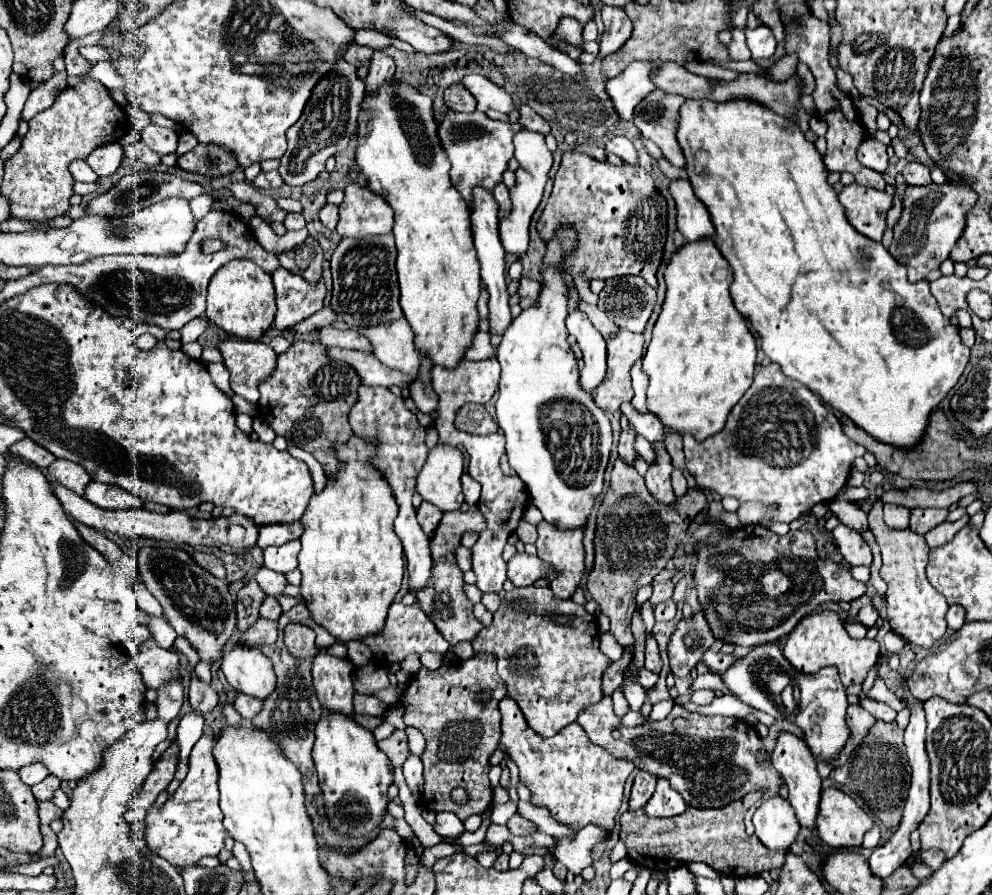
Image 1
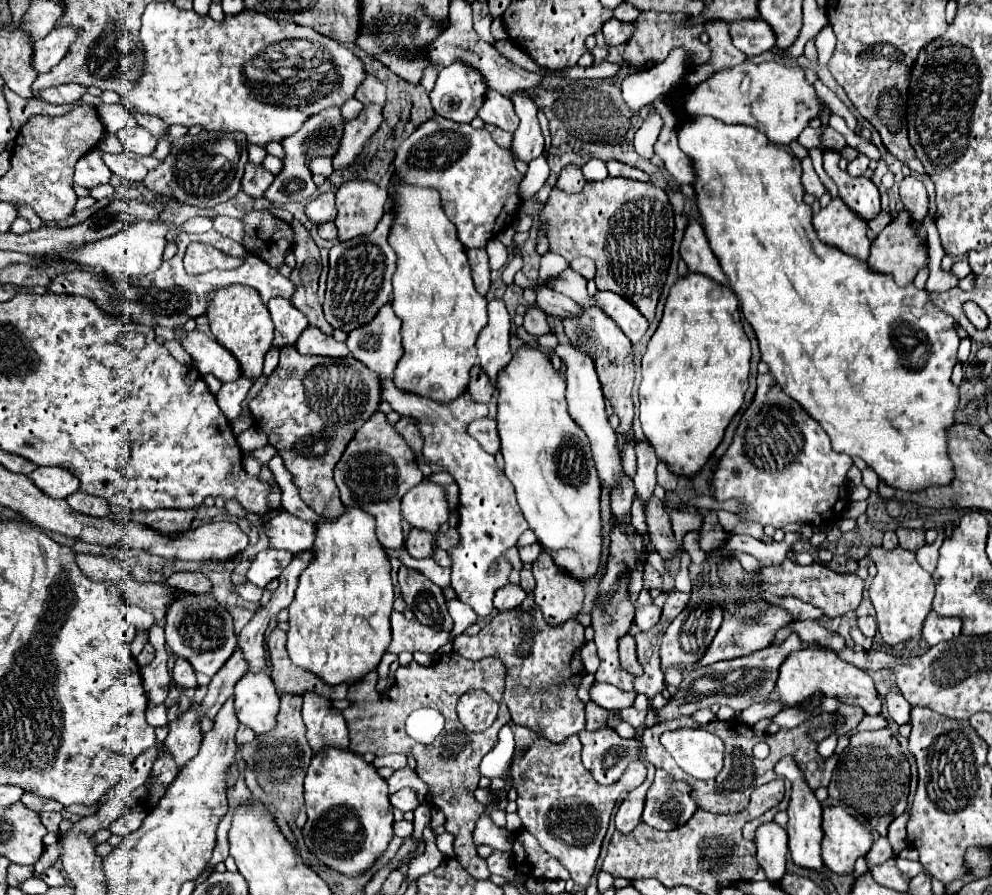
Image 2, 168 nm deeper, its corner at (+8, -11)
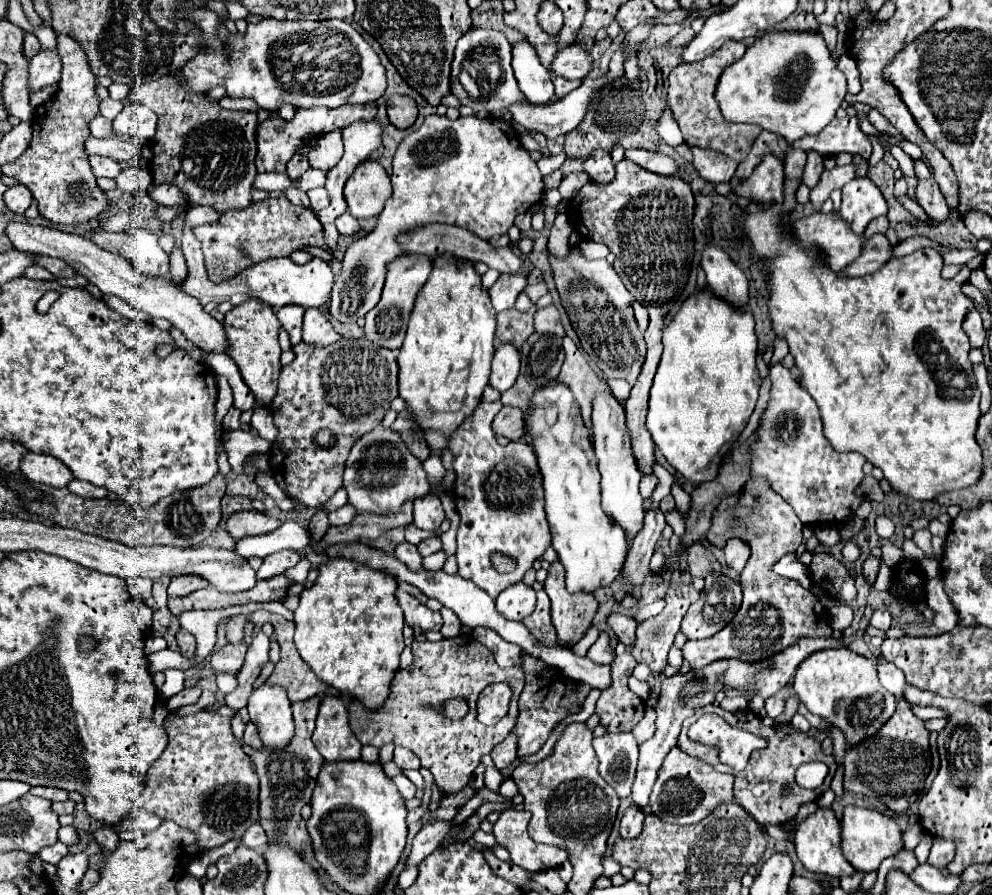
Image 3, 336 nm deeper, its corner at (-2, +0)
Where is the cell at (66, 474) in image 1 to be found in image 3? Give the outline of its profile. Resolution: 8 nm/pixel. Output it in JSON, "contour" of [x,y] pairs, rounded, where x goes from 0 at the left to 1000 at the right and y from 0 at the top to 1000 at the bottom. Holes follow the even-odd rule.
{"contour":[[[26,505],[20,514],[20,530],[30,539],[50,541],[54,545],[65,545],[75,532],[65,518],[52,509]]]}

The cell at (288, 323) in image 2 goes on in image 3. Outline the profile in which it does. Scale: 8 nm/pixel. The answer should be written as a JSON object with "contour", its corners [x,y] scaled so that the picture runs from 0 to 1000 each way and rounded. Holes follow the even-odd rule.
{"contour":[[[286,342],[286,344],[278,346],[278,353],[280,353],[284,366],[290,371],[294,387],[298,387],[304,380],[306,344],[302,344],[302,342]]]}

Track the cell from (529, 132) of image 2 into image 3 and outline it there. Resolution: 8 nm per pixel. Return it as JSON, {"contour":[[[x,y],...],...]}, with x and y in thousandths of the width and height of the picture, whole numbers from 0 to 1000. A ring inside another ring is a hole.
{"contour":[[[530,42],[518,47],[516,76],[524,101],[534,114],[546,116],[558,107],[556,83],[546,74],[540,56]]]}

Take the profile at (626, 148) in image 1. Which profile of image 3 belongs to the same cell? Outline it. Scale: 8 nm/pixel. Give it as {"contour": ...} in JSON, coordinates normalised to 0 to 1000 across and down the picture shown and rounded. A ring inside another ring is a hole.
{"contour":[[[631,168],[631,177],[637,179],[639,183],[667,197],[681,197],[685,192],[685,185],[681,179],[667,170],[657,170],[657,168]]]}

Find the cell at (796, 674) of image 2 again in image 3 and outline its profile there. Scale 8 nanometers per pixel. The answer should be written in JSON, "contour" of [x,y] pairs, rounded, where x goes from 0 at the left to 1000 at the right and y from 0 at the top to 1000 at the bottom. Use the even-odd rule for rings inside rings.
{"contour":[[[857,724],[829,726],[815,733],[802,749],[800,771],[817,798],[829,800],[851,818],[855,836],[883,822],[903,796],[903,780],[885,762],[883,740],[861,731]]]}

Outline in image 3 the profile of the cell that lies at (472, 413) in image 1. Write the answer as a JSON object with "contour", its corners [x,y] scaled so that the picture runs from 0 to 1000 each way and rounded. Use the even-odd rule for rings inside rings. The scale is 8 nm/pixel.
{"contour":[[[508,454],[498,472],[496,472],[496,480],[500,485],[506,485],[510,487],[512,492],[524,492],[528,489],[530,485],[530,478],[528,478],[528,460],[524,456],[516,456],[516,454]]]}

